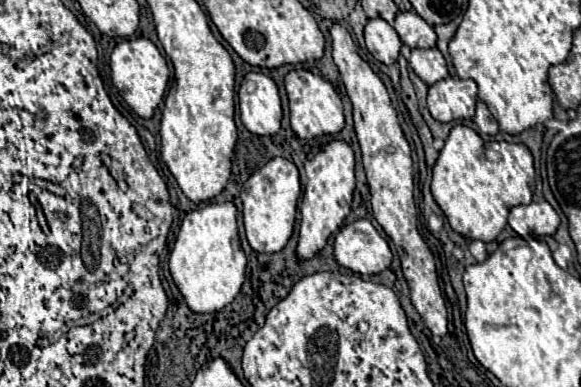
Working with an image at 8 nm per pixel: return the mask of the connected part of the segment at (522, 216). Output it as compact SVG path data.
M529 203L517 205L509 211L508 224L523 239L553 235L559 227L557 211L547 203Z

